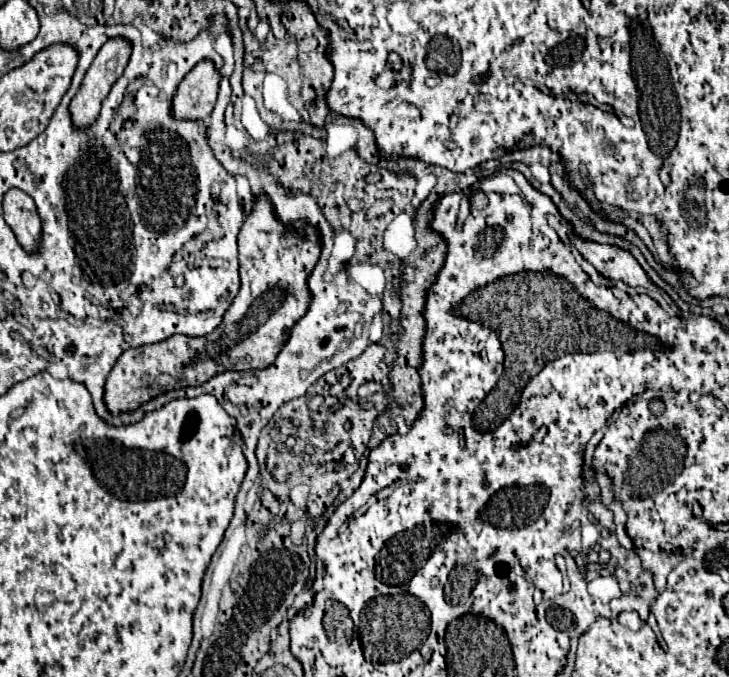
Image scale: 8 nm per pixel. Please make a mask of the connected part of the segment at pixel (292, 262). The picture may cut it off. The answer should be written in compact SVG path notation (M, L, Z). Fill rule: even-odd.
M260 197L240 229L238 249L242 285L236 299L224 313L222 323L206 337L172 335L166 341L124 351L104 385L104 403L112 415L136 411L140 405L170 391L170 387L180 389L202 385L226 369L262 369L276 359L282 341L274 337L262 341L262 323L270 323L270 319L300 319L306 313L306 277L310 275L320 255L316 233L312 227L306 229L304 239L286 233L284 227L276 221L270 201ZM164 375L168 375L168 381L174 383L166 385L166 379L162 383Z

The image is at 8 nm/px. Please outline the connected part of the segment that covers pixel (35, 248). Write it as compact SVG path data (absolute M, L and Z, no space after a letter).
M10 189L4 195L2 207L4 207L4 219L14 231L22 249L28 253L40 253L42 219L36 211L32 197L20 189Z

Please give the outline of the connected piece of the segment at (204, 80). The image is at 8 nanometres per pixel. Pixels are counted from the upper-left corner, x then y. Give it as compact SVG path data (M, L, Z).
M210 61L198 63L178 85L172 99L172 117L184 121L202 121L206 119L218 97L220 73Z

